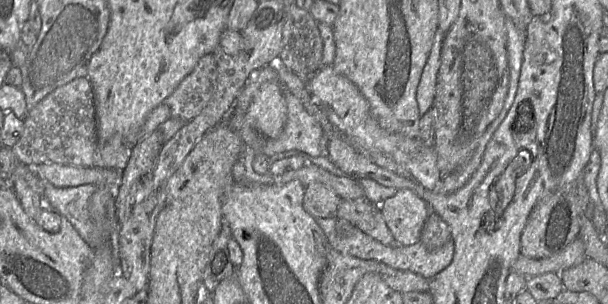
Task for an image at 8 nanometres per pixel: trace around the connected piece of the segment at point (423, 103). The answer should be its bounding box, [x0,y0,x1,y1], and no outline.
[416,28,445,117]

